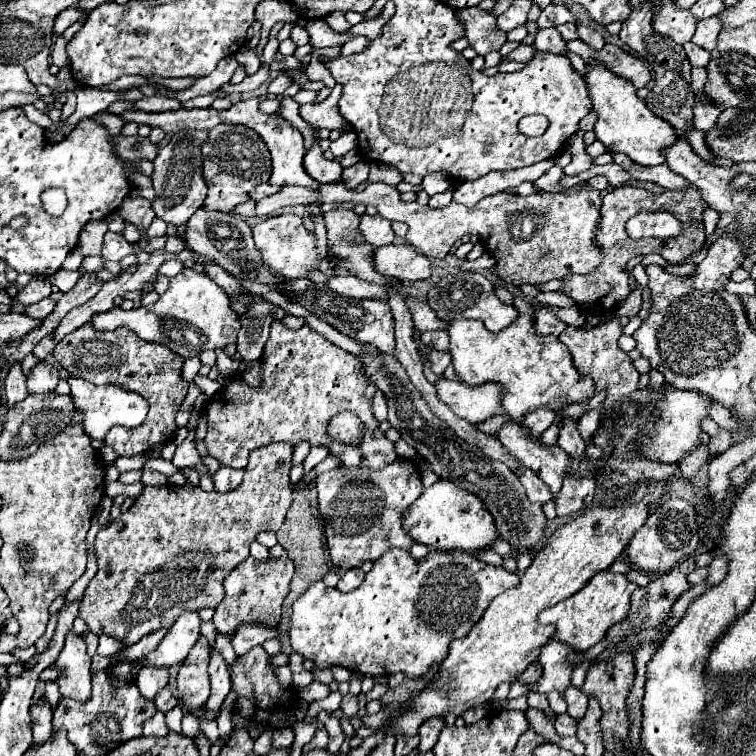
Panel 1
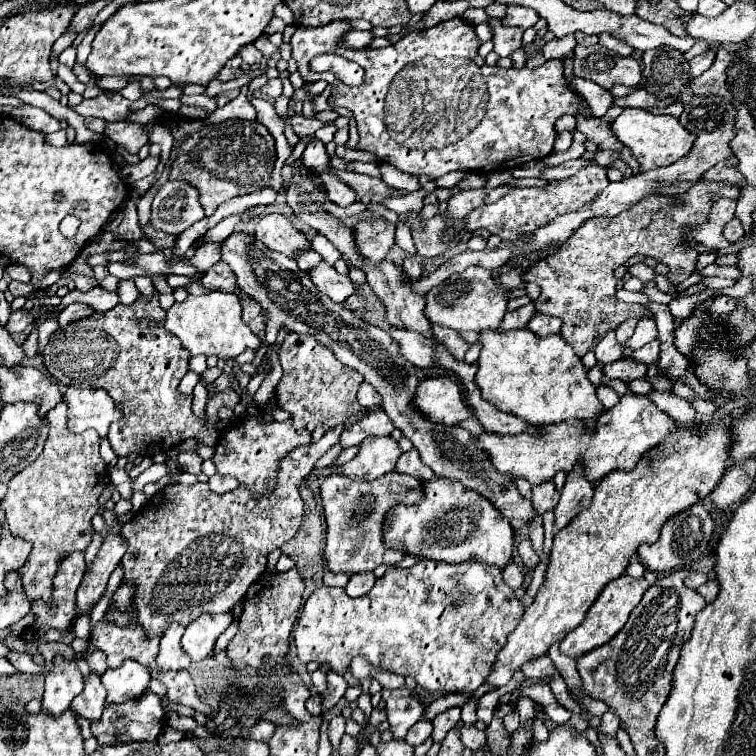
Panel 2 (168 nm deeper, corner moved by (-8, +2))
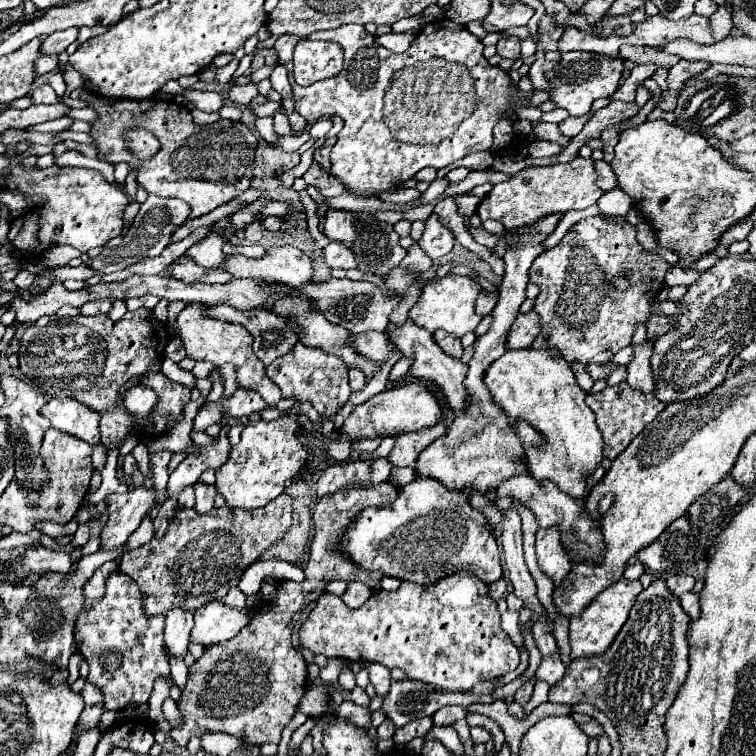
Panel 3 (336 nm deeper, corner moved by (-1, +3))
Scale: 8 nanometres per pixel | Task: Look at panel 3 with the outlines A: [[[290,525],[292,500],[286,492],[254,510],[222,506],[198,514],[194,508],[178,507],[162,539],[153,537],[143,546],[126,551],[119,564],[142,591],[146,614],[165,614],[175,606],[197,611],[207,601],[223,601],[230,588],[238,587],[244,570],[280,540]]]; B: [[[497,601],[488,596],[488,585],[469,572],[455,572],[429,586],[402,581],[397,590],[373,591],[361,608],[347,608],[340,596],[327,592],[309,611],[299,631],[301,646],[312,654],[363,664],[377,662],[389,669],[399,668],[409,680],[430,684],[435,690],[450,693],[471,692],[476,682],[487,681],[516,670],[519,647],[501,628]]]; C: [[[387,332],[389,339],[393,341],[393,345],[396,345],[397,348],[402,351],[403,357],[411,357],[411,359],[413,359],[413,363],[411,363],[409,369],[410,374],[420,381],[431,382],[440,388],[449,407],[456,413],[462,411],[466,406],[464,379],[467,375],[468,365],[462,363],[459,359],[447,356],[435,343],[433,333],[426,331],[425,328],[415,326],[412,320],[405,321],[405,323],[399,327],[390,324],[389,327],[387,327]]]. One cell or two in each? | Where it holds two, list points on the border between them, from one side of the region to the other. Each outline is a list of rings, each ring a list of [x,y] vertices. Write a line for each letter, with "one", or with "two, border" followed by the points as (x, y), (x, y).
A: one
B: one
C: one

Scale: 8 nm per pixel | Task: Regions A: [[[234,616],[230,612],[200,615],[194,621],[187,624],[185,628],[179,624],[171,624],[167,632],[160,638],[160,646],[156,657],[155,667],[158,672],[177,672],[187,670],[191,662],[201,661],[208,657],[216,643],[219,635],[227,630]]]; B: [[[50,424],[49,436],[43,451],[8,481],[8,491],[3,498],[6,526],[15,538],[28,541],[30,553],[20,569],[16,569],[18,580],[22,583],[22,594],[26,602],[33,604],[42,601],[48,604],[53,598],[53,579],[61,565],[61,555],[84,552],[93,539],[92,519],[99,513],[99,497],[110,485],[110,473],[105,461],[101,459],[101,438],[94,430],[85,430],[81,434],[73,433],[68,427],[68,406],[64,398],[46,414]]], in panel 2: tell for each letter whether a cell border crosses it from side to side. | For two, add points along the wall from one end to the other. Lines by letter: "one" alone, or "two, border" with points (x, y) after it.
A: two, border (184, 628), (179, 644), (181, 650), (192, 661)
B: one

